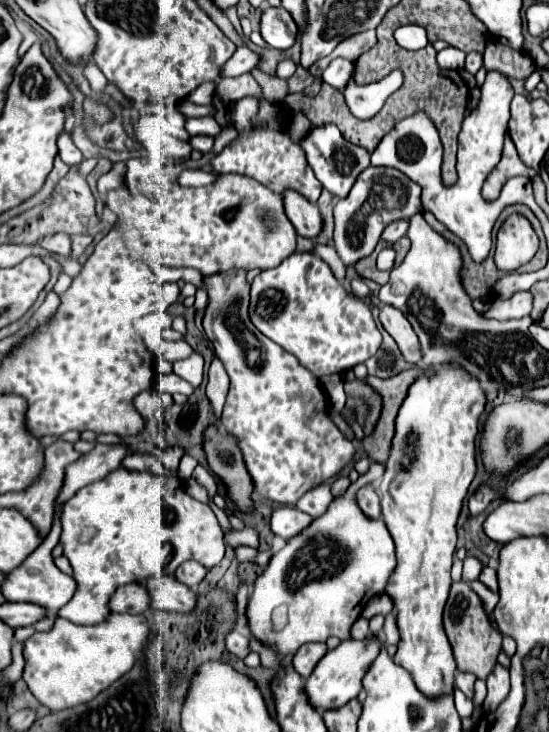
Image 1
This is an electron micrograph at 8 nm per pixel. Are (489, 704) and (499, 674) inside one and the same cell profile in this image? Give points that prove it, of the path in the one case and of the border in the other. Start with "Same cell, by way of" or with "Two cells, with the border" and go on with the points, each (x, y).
Same cell, by way of (494, 696)

